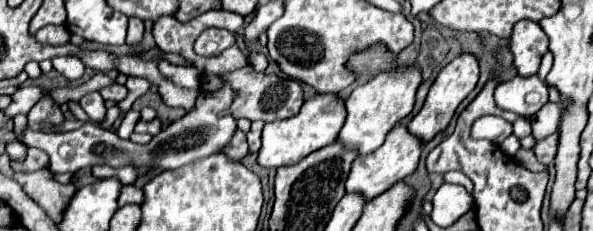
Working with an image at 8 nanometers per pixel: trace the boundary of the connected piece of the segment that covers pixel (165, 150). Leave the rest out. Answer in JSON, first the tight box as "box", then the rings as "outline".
{"box":[24,83,238,173],"outline":[[[226,83],[218,91],[212,91],[206,95],[206,91],[200,91],[196,97],[196,105],[182,117],[172,121],[170,125],[162,127],[158,135],[152,137],[150,143],[140,145],[130,139],[120,139],[114,131],[102,129],[98,125],[86,120],[86,125],[68,131],[68,133],[38,133],[26,129],[24,133],[24,143],[28,147],[38,147],[48,153],[50,157],[50,171],[56,173],[76,173],[82,167],[94,167],[94,165],[110,165],[110,167],[150,167],[154,171],[168,171],[168,169],[178,169],[184,165],[190,165],[198,159],[206,159],[214,153],[220,153],[230,139],[234,137],[238,125],[232,115],[222,115],[234,101],[236,91]]]}

